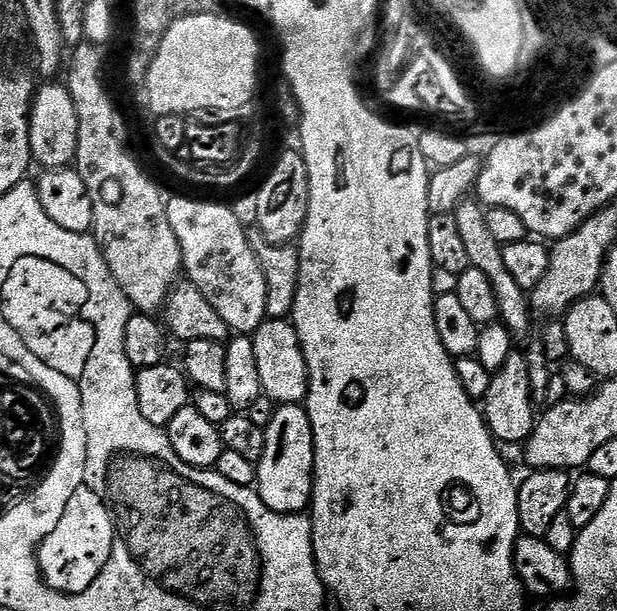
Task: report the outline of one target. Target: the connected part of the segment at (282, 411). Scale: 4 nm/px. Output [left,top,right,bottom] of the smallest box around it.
[257,404,315,516]

